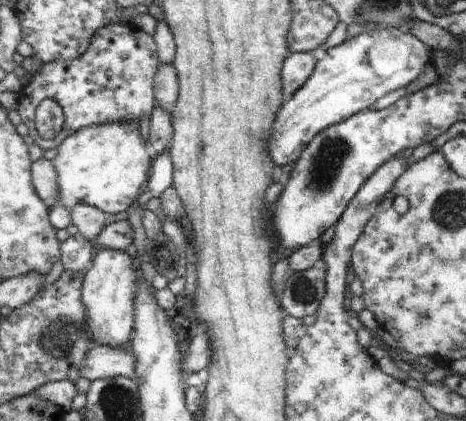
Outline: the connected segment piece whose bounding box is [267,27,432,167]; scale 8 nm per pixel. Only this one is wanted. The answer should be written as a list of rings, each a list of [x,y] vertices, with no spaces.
[[[386,27],[385,29],[372,29],[347,38],[341,44],[330,47],[325,51],[322,59],[317,61],[314,72],[297,90],[292,97],[286,99],[271,129],[271,136],[267,144],[271,161],[278,166],[293,165],[300,158],[306,145],[320,131],[329,126],[344,122],[354,114],[375,108],[379,98],[392,91],[408,86],[417,76],[420,76],[432,61],[432,50],[424,45],[412,33],[400,27]]]

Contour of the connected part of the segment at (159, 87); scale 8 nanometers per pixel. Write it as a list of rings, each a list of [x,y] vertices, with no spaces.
[[[160,63],[154,75],[154,96],[168,114],[174,110],[179,95],[179,78],[173,63]]]

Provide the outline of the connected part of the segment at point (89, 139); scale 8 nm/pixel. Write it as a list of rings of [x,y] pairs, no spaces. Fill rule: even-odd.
[[[116,121],[81,128],[73,135],[67,136],[59,146],[59,153],[52,160],[57,170],[59,184],[59,204],[71,209],[75,204],[84,203],[99,208],[108,214],[121,214],[131,208],[131,204],[142,193],[151,170],[153,153],[148,142],[138,130],[134,121]]]

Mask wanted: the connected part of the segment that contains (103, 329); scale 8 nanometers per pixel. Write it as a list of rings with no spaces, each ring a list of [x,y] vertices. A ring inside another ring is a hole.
[[[97,247],[93,261],[83,276],[81,292],[87,318],[87,331],[96,344],[116,348],[131,342],[135,323],[135,294],[138,285],[137,272],[129,251]]]

